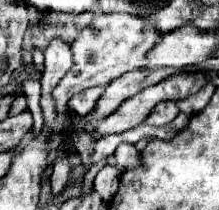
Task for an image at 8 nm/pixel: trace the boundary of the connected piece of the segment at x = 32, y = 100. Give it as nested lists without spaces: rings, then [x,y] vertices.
[[[40,79],[37,81],[25,81],[23,85],[23,92],[27,97],[27,109],[33,115],[33,130],[32,135],[36,137],[43,125],[42,110],[40,106],[41,97],[41,83]]]

